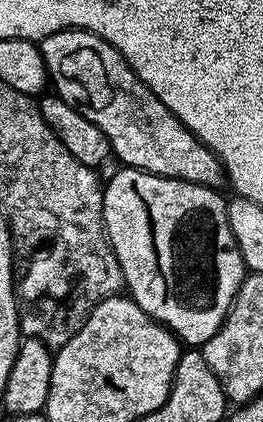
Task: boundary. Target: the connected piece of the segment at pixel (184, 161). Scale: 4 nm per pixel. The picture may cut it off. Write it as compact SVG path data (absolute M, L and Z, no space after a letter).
M78 29L58 31L38 40L38 44L41 57L47 66L50 86L55 86L54 94L73 105L73 109L77 109L81 117L93 121L93 125L97 125L97 129L105 133L111 146L111 155L118 159L123 167L135 167L145 173L189 181L202 187L219 189L227 183L223 162L136 77L135 70L124 61L122 53L113 45L93 33Z

